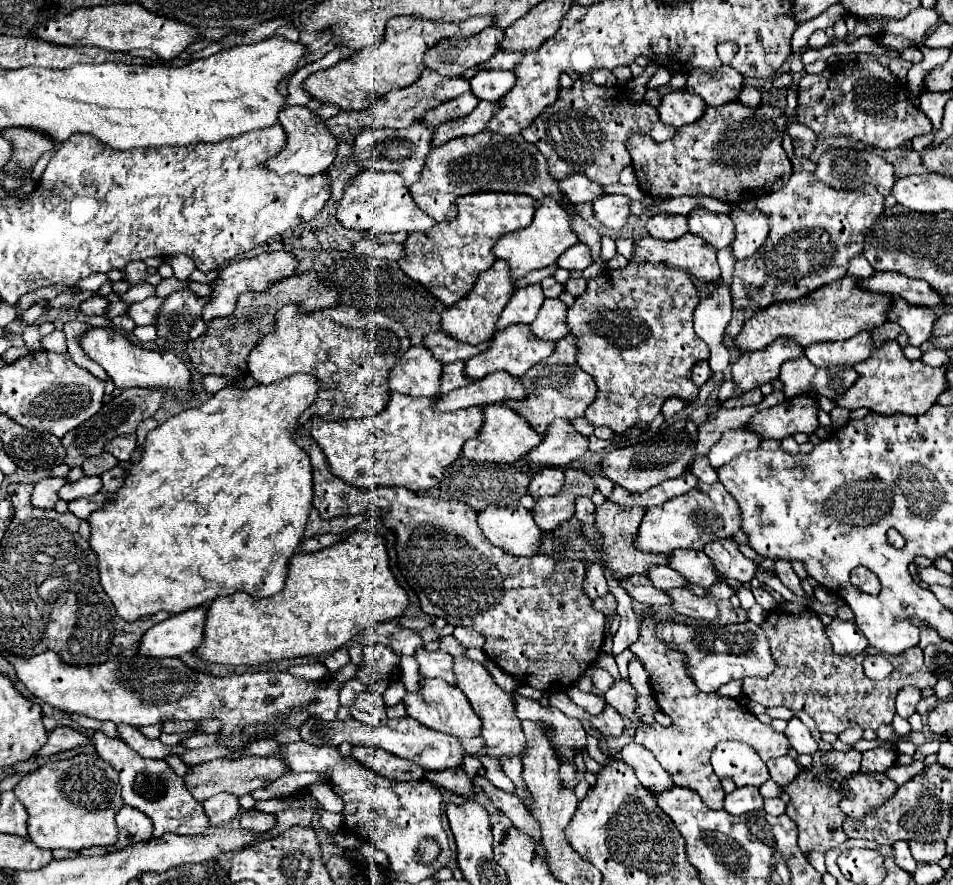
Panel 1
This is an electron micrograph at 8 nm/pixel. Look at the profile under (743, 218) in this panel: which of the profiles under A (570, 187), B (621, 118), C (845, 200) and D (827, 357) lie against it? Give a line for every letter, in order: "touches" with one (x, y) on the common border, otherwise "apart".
A: apart
B: apart
C: touches (766, 237)
D: apart

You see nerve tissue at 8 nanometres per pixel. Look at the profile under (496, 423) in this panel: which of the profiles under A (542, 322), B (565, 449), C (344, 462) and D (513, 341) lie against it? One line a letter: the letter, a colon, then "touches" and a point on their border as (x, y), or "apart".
A: apart
B: touches (533, 447)
C: touches (477, 432)
D: apart

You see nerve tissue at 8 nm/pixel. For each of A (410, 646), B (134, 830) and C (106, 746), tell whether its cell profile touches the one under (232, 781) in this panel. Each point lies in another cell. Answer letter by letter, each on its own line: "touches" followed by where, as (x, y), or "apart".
A: apart
B: apart
C: touches (189, 791)

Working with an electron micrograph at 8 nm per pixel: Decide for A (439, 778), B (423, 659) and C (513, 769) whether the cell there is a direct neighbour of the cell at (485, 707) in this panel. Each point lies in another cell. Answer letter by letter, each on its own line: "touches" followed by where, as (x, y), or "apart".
A: apart
B: touches (453, 663)
C: touches (510, 756)

